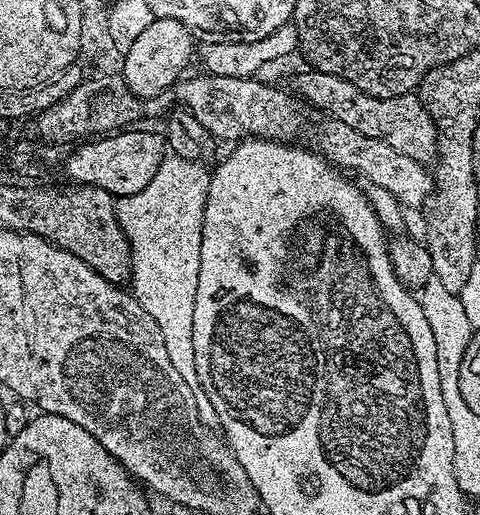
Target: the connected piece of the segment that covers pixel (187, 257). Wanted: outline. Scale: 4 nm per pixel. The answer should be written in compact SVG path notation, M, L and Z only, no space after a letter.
M165 157L154 180L150 180L150 184L142 188L142 192L116 198L116 215L131 246L131 293L158 324L166 343L170 364L194 392L198 416L206 425L215 427L218 412L214 412L210 396L206 396L206 392L200 387L198 368L194 364L194 298L198 290L202 220L206 212L210 181L209 169L204 166L203 161Z

